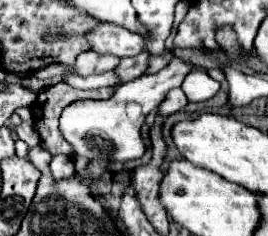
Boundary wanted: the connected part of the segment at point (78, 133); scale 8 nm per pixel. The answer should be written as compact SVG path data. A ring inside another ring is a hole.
M174 57L162 71L154 75L142 75L134 81L116 87L110 99L74 101L62 111L60 133L74 147L76 157L86 157L90 161L86 171L92 179L100 179L104 173L112 173L108 171L110 163L138 161L146 153L146 145L142 141L142 125L148 113L152 113L162 103L170 89L180 87L188 73L190 63L184 63Z

